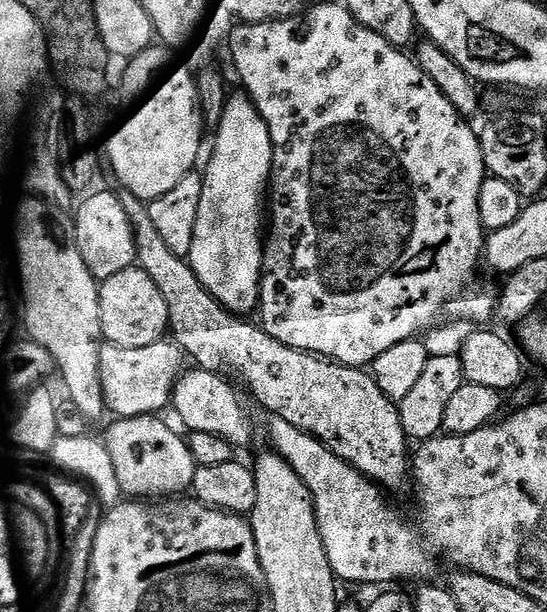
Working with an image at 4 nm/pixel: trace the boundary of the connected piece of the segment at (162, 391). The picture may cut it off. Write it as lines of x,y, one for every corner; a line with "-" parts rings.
169,340
147,344
147,348
123,348
112,344
101,347
101,383
105,404
118,419
160,415
164,406
173,401
177,379
183,374
181,368
183,351

